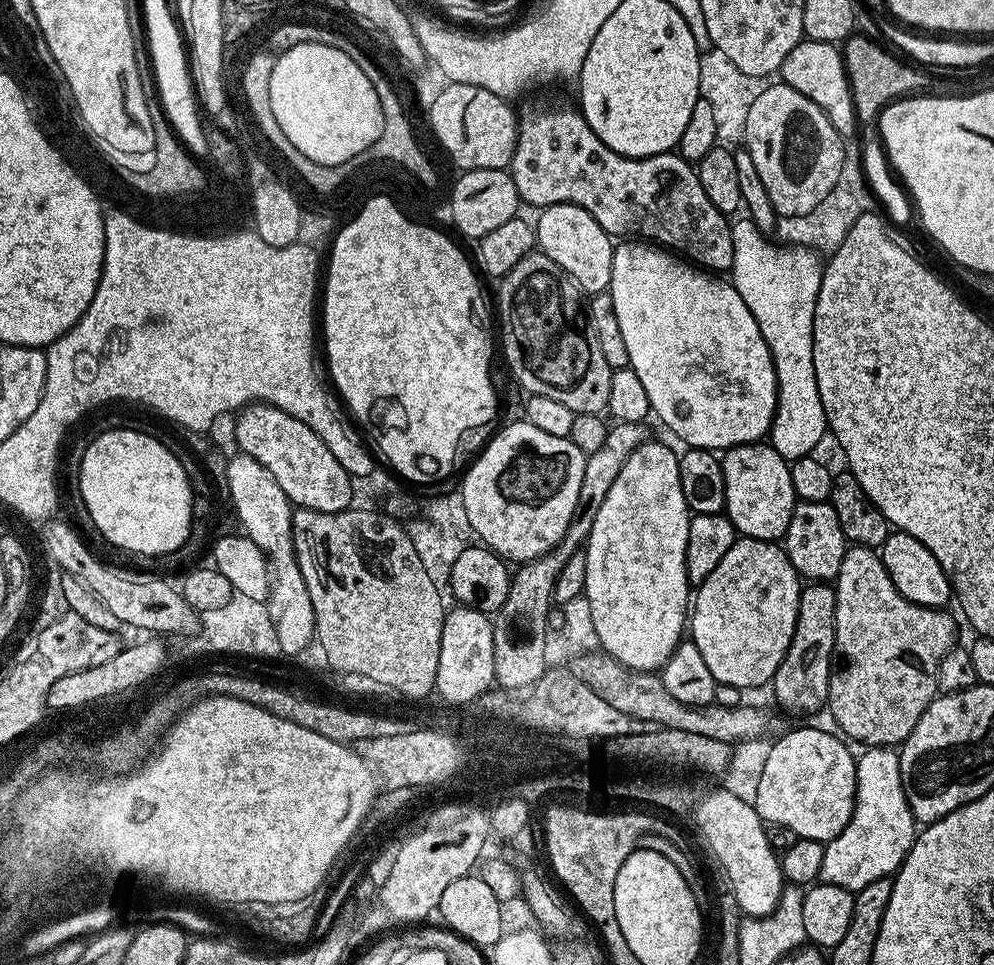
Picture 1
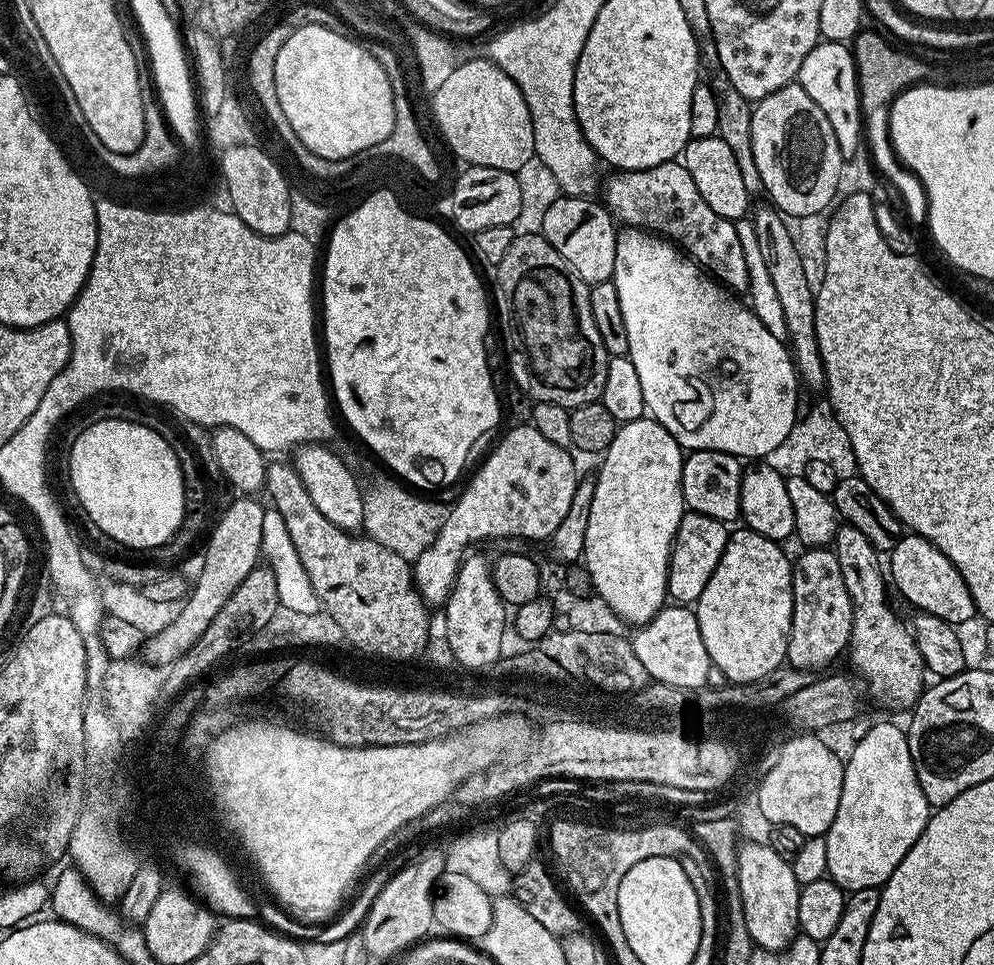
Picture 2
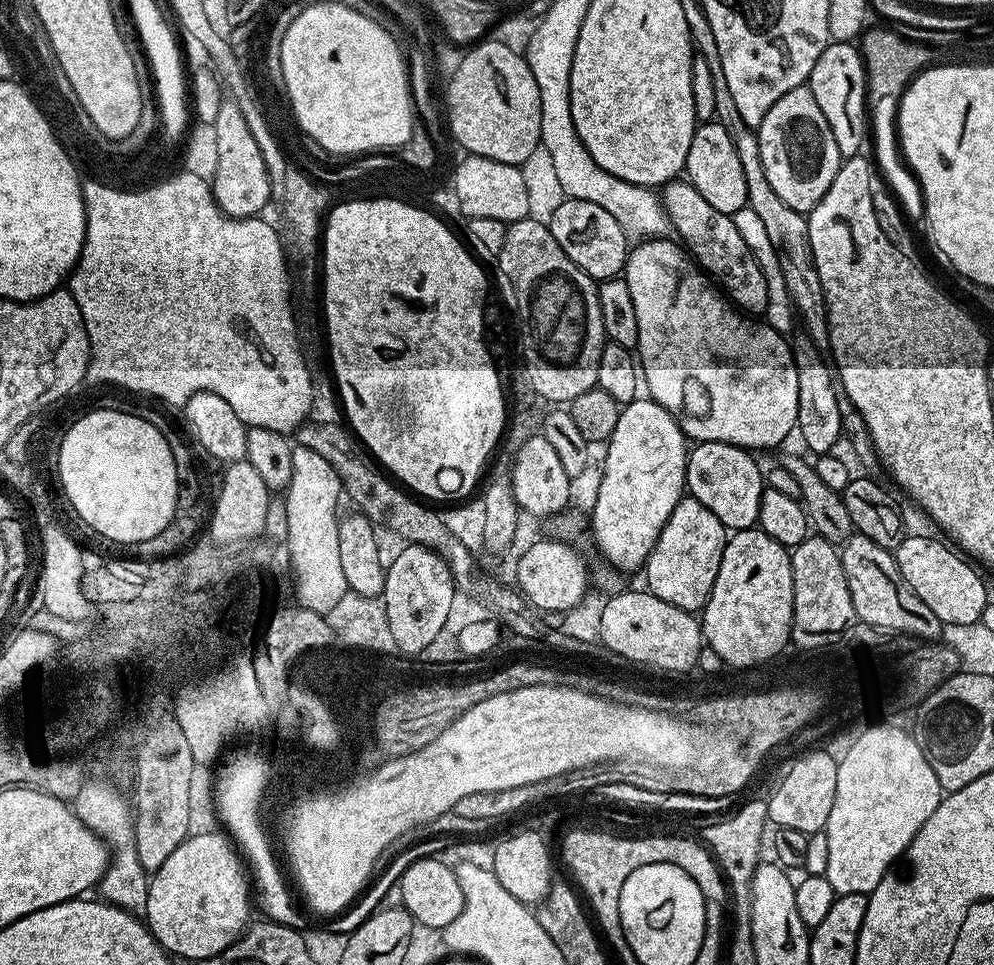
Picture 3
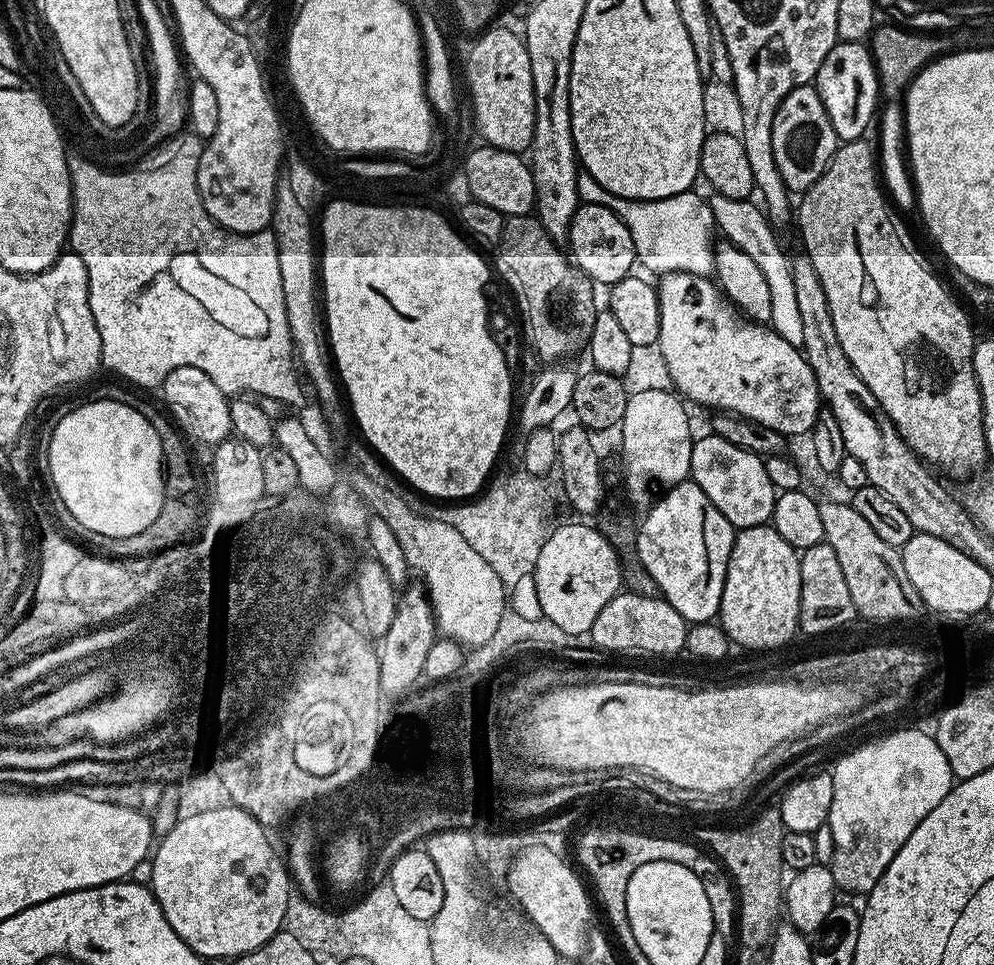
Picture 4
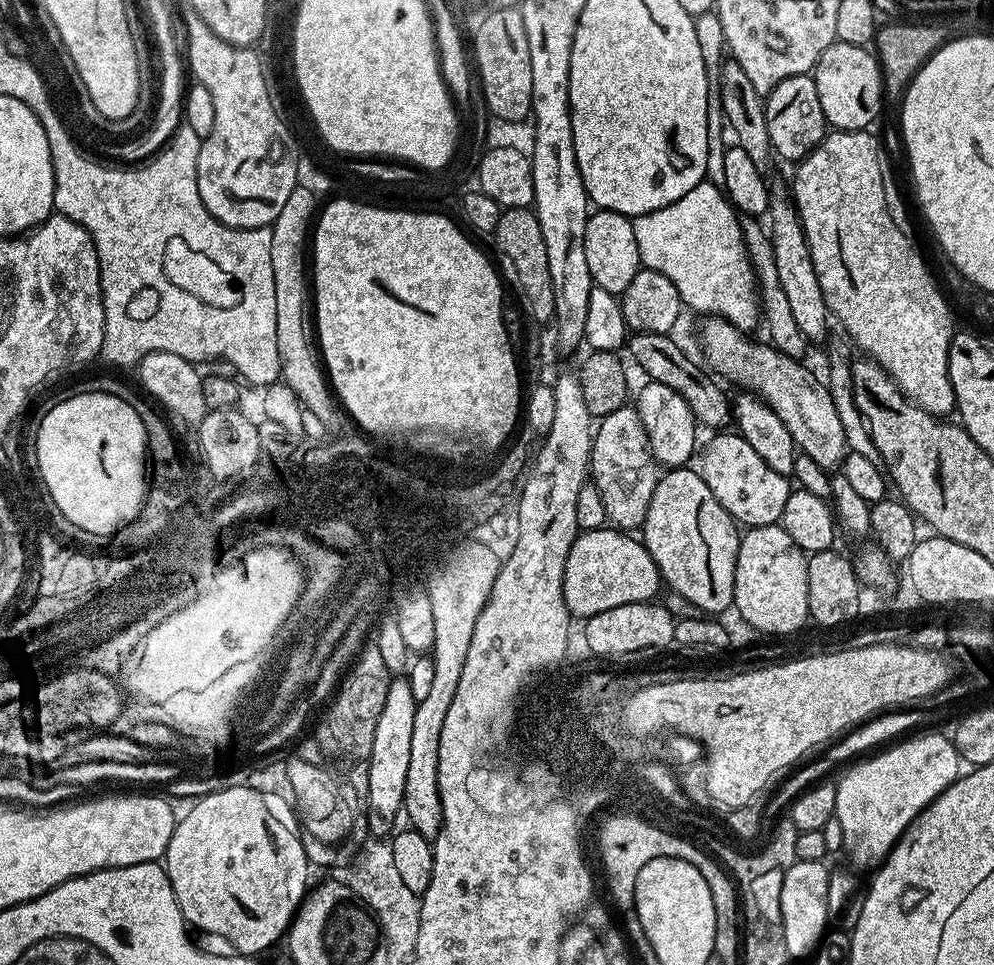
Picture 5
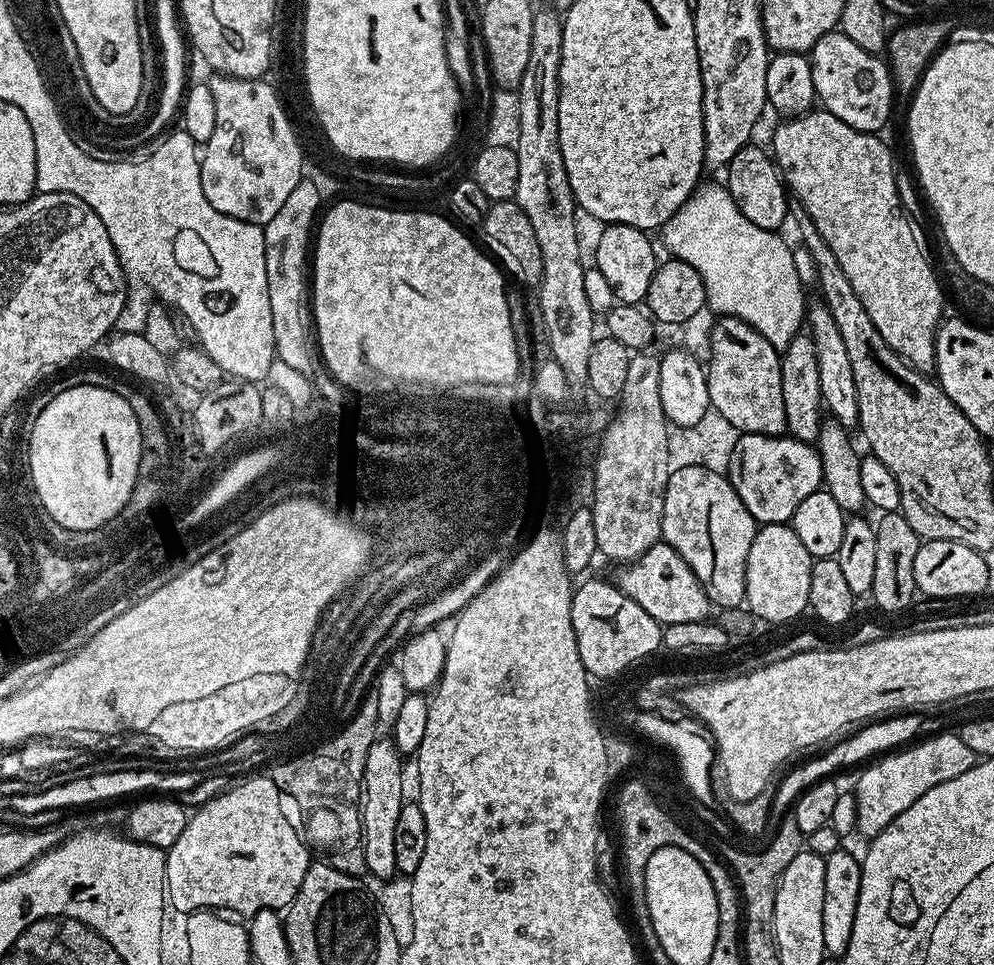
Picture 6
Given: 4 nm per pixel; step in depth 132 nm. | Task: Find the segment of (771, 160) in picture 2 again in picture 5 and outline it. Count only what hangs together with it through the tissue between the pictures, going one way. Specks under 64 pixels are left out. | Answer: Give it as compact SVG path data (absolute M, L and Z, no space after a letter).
M805 78L786 82L774 94L774 98L768 101L766 111L770 142L775 159L781 164L787 164L793 170L803 168L828 141L830 135L828 119L822 110L822 102L818 102L815 79Z

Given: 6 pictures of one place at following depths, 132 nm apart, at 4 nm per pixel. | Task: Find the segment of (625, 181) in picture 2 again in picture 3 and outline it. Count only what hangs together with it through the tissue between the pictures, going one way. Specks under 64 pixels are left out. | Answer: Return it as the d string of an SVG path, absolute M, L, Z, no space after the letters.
M684 178L663 185L659 198L671 231L677 232L675 235L682 241L693 261L719 285L723 295L745 313L767 313L766 278L762 278L762 270L754 254L750 254L750 246L746 246L735 219L714 210L714 206L710 206L710 202L706 202L706 198L702 198L702 194L698 194L698 190L694 190L694 186Z

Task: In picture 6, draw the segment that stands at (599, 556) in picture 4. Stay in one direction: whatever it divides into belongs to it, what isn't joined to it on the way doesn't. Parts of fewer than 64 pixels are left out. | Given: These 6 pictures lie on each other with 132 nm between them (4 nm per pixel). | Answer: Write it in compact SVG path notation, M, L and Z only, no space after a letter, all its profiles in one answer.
M663 542L656 544L646 554L642 554L640 560L629 563L625 568L628 569L621 574L620 580L618 579L619 588L631 600L638 602L638 606L642 606L642 610L646 610L646 614L650 614L650 618L654 618L662 626L677 624L678 622L707 621L709 619L710 601L707 594L704 593L704 587L698 582L694 570L690 570L690 566L686 566L686 562L670 545Z

